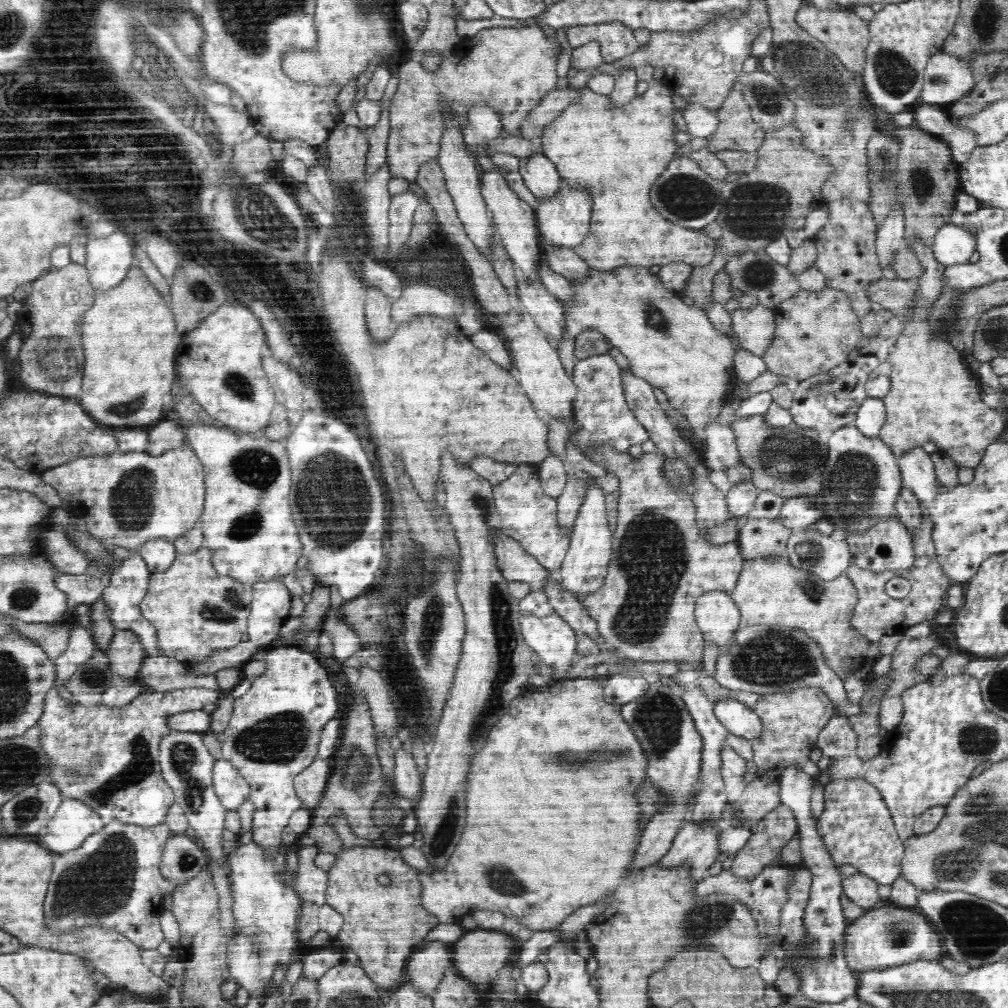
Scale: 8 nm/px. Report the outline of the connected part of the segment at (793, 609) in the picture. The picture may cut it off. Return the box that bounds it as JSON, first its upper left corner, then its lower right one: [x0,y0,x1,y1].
[730,556,882,682]

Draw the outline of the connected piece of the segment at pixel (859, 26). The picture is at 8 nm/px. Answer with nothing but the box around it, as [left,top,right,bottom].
[795,3,870,84]

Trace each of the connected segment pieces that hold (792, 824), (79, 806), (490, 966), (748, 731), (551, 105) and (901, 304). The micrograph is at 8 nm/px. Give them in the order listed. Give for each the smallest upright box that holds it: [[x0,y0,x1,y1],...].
[[730,805,797,881],[41,798,104,854],[452,929,518,986],[713,693,762,742],[517,90,577,140],[866,277,918,320]]

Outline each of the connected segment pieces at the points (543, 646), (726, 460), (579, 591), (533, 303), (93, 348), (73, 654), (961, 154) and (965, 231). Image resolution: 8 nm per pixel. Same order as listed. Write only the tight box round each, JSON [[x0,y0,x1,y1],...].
[[520,613,577,682],[704,418,740,472],[559,478,612,596],[517,278,565,346],[80,263,183,428],[53,623,96,704],[912,100,978,165],[931,222,977,267]]

